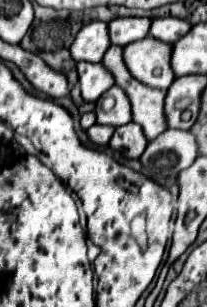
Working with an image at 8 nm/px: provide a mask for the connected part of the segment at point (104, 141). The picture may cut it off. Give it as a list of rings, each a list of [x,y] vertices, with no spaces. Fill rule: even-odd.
[[[95,124],[95,126],[91,126],[87,130],[91,142],[95,142],[97,146],[107,146],[111,136],[113,136],[113,132],[115,132],[115,128],[107,128],[107,126],[99,126],[99,124]]]

